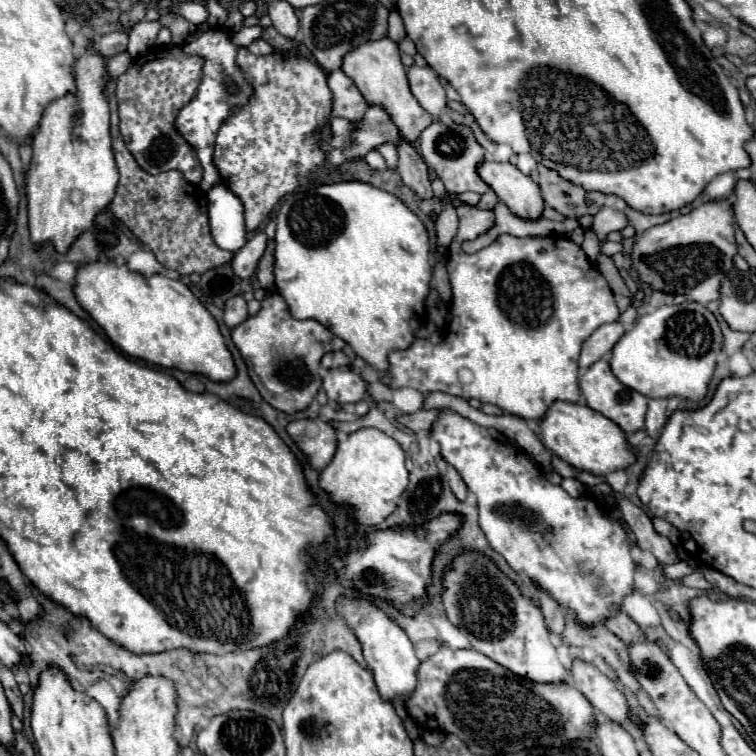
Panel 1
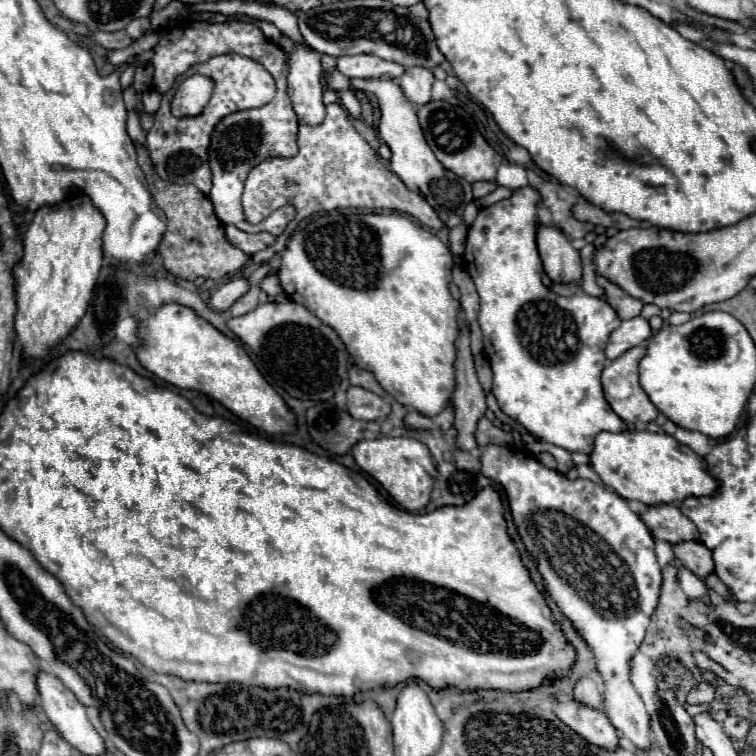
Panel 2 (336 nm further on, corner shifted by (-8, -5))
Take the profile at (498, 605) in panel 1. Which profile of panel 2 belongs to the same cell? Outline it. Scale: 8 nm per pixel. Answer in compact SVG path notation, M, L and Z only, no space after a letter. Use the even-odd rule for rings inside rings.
M576 700L556 702L554 710L556 710L556 716L576 734L580 734L588 744L594 744L608 752L612 752L620 746L620 738L618 738L614 726L602 712L588 708Z

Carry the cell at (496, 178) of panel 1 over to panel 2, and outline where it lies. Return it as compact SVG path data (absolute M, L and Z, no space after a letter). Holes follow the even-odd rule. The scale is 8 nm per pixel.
M540 226L536 242L544 272L554 284L578 284L582 280L580 254L558 228Z

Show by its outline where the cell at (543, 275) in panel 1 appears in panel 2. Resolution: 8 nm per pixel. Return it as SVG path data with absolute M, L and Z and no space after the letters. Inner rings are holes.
M524 186L514 190L510 198L482 208L468 230L464 264L480 294L478 322L484 332L484 352L488 354L494 372L494 396L500 410L544 442L568 452L592 454L594 438L600 432L622 432L628 428L606 402L600 384L600 374L606 366L606 340L620 326L620 318L600 298L588 294L564 298L542 284L542 262L536 248L538 202L538 190ZM556 312L562 314L562 320L556 318Z

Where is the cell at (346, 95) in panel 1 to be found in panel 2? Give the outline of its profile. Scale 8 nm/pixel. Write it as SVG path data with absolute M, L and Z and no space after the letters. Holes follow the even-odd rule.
M356 54L356 56L340 56L338 70L348 78L380 78L380 80L398 80L402 74L402 66L394 62L386 62L372 54Z

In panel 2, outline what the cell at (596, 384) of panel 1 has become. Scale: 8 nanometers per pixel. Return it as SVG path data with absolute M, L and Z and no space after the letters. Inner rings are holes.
M644 346L630 348L620 358L612 360L602 372L602 386L604 386L606 400L608 400L610 408L628 424L648 424L648 422L656 420L656 416L658 416L656 406L650 402L650 398L646 396L646 392L638 384L638 364L644 358L644 354L646 354Z

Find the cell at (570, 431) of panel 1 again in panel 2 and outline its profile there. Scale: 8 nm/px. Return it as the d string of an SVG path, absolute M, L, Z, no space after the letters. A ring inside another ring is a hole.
M624 430L618 434L600 432L594 440L594 452L590 454L592 468L600 480L616 490L626 500L638 500L646 506L660 506L670 502L682 502L690 496L714 496L720 482L708 472L704 458L680 444L670 434L652 434L648 430Z

